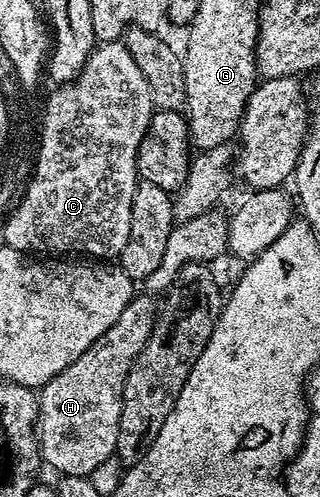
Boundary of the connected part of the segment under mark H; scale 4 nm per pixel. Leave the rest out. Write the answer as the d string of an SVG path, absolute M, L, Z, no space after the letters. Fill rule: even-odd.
M134 296L126 308L122 308L122 316L86 348L58 376L54 376L46 385L39 387L40 419L36 422L36 438L40 441L40 457L56 470L61 470L61 475L73 474L79 478L91 476L98 464L116 453L118 440L118 420L122 416L122 400L124 399L124 381L134 364L134 360L142 352L146 340L150 340L150 332L156 323L158 302L152 296Z

